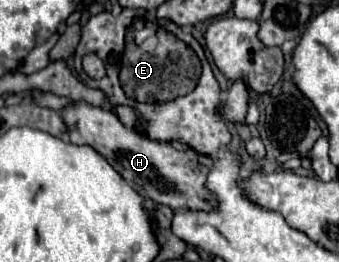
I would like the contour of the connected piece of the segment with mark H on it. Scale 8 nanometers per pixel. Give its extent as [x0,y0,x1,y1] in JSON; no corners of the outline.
[61,101,215,211]

